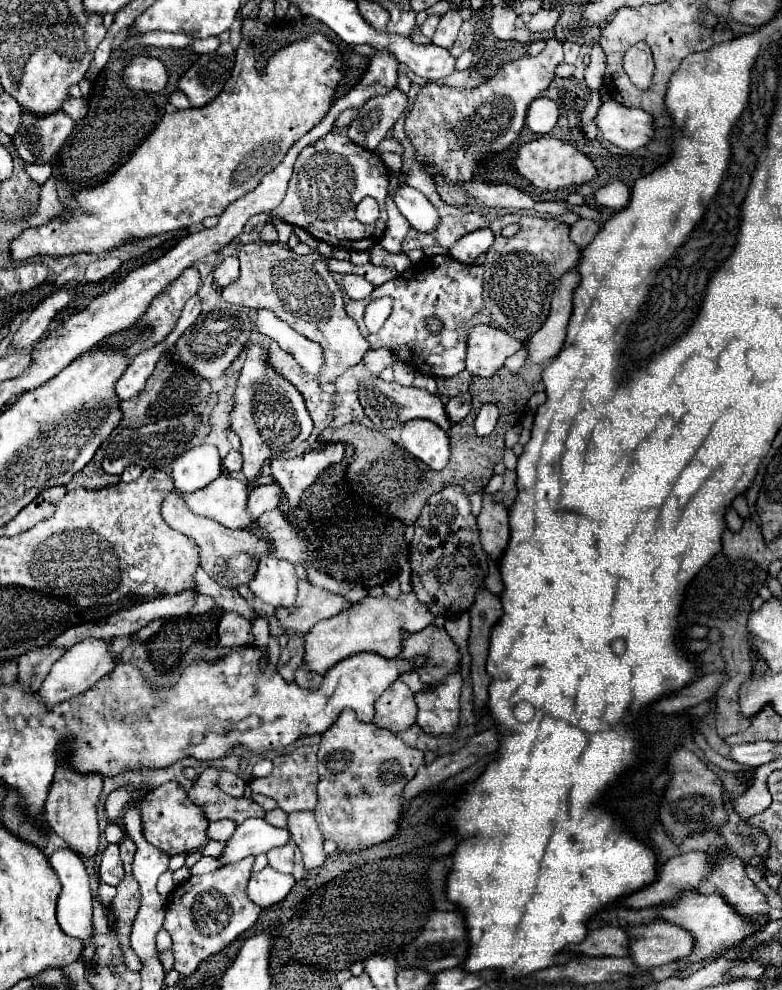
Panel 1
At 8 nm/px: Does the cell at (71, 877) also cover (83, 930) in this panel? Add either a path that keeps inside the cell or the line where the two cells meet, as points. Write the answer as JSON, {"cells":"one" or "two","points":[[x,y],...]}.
{"cells":"one","points":[[77,904]]}

